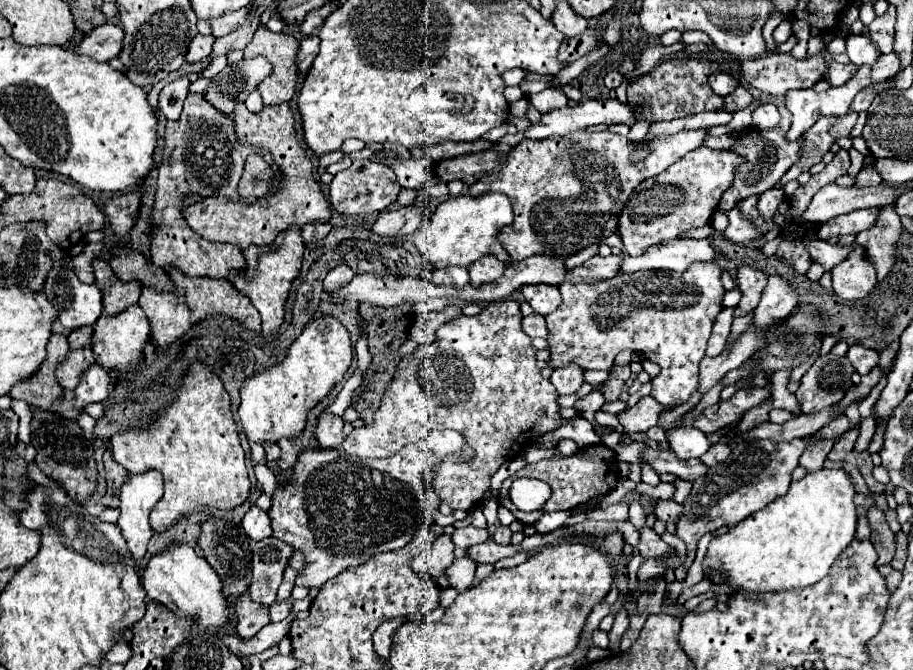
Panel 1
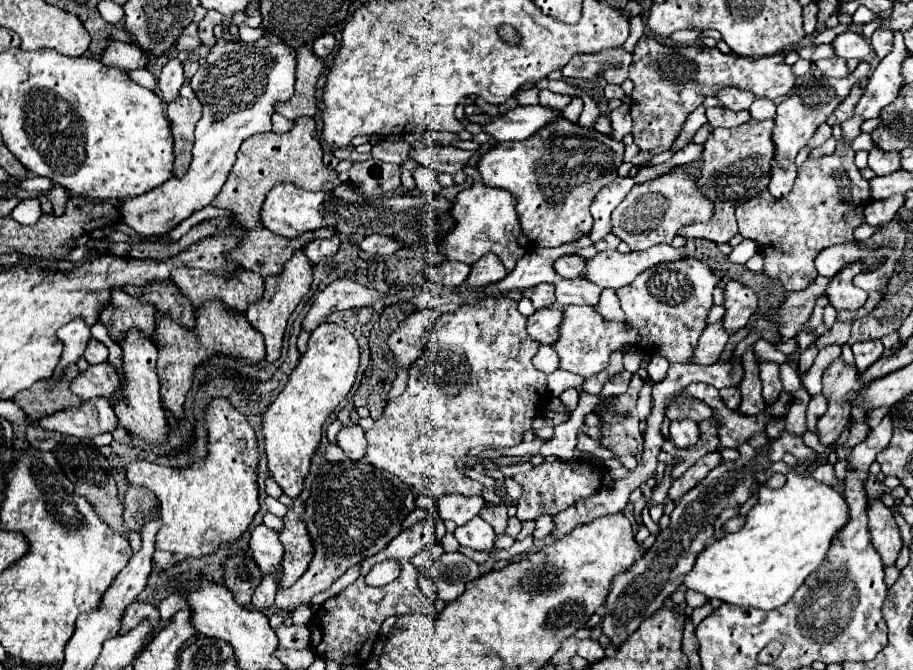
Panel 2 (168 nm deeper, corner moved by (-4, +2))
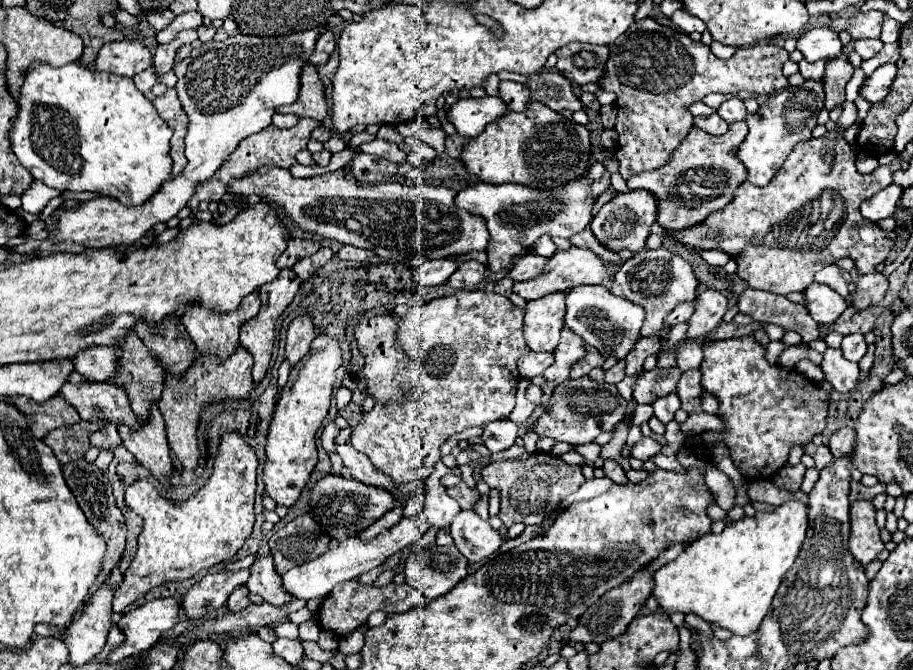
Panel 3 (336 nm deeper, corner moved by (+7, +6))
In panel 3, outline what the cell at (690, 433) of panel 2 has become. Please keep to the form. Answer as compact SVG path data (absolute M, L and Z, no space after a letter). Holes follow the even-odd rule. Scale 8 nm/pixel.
M668 394L668 396L662 396L660 400L654 400L652 402L652 408L654 408L654 416L668 424L672 418L674 418L674 412L680 408L680 398L676 394Z

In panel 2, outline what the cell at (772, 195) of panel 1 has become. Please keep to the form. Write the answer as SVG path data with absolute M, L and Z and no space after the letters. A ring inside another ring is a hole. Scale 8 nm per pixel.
M859 62L859 66L853 70L853 74L849 74L847 78L835 80L835 78L811 78L811 76L803 76L797 80L793 92L789 98L785 98L779 106L777 106L777 118L775 118L775 130L773 130L773 142L775 142L775 160L771 164L771 182L769 182L769 192L775 198L787 196L787 192L791 192L797 170L795 170L795 156L797 152L807 144L807 140L813 136L813 132L817 130L819 124L823 124L831 112L841 104L841 100L847 98L851 86L855 82L861 82L863 78L869 78L871 74L871 66L869 62Z

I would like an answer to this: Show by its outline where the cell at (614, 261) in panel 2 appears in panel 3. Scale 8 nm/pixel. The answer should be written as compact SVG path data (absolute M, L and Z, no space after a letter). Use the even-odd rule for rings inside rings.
M570 248L570 250L556 250L554 256L548 258L548 264L544 266L544 272L528 282L514 282L514 292L520 294L524 300L536 300L540 296L552 294L552 292L564 292L568 288L574 288L576 284L606 284L614 272L618 270L618 264L604 266L602 260L584 248Z

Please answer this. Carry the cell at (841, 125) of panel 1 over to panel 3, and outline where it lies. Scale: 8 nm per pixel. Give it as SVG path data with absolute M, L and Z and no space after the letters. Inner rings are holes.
M844 54L826 62L822 82L824 82L824 94L826 94L824 106L828 110L832 110L836 104L844 102L844 86L852 78L852 74L854 74L854 68Z

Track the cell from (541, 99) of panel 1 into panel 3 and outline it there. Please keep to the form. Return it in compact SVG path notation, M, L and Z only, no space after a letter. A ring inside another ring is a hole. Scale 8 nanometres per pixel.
M502 80L500 82L500 98L504 100L504 104L508 104L510 110L522 112L522 110L526 110L526 102L530 100L530 92L526 86L522 86L518 82Z

